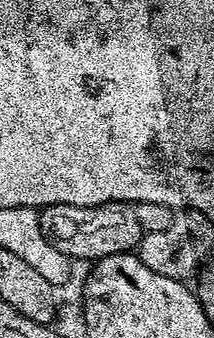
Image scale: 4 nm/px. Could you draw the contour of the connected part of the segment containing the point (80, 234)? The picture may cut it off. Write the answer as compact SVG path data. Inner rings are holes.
M107 203L101 207L45 207L40 211L40 227L45 237L71 260L95 261L135 252L144 235L142 225L138 225L135 206L127 203Z

